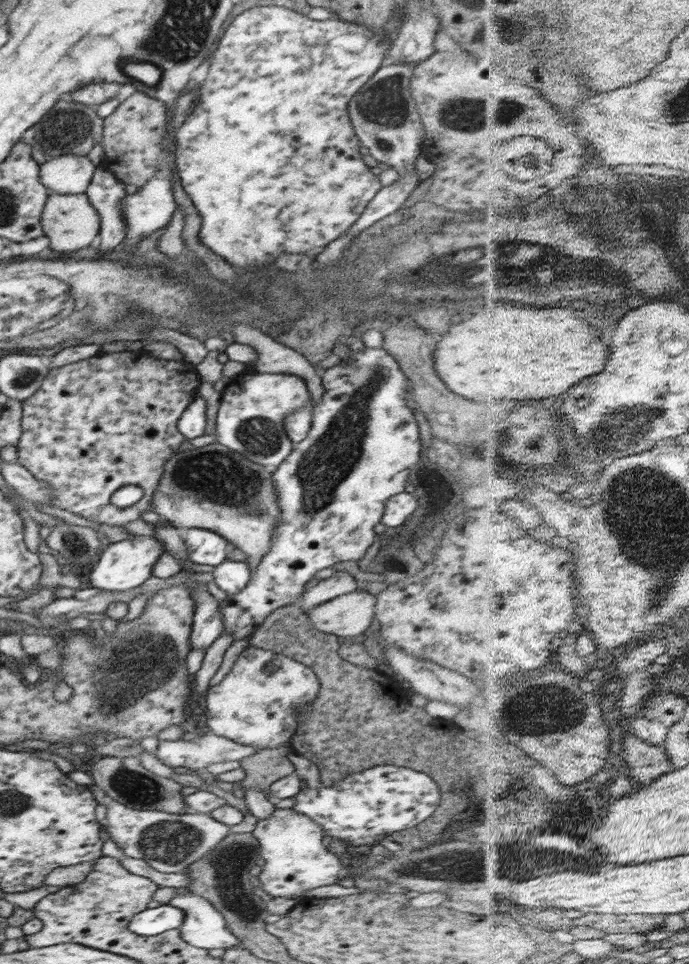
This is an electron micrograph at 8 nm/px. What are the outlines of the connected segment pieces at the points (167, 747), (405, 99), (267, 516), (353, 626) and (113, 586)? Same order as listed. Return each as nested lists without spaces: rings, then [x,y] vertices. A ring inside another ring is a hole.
[[[210,732],[195,741],[160,740],[155,756],[169,767],[184,766],[194,770],[206,770],[210,764],[239,761],[258,750],[255,746],[240,744]]]
[[[396,63],[389,66],[381,66],[377,73],[360,88],[350,99],[348,105],[349,117],[353,129],[361,142],[361,146],[368,148],[370,156],[373,156],[379,163],[384,162],[394,169],[399,177],[391,185],[381,187],[374,196],[373,201],[367,204],[360,218],[351,225],[344,235],[331,241],[325,247],[324,252],[318,254],[318,260],[322,264],[328,262],[342,263],[342,252],[348,248],[348,242],[362,230],[370,228],[385,216],[398,211],[404,202],[414,193],[414,189],[420,184],[414,163],[416,158],[422,155],[424,138],[424,125],[416,110],[414,99],[408,91],[410,78],[413,73],[414,64]]]
[[[218,443],[178,451],[164,466],[162,479],[154,490],[151,510],[159,514],[170,526],[179,530],[196,528],[222,536],[230,545],[241,549],[249,556],[246,561],[254,570],[255,566],[260,564],[262,555],[272,546],[275,526],[280,520],[281,510],[277,502],[276,488],[271,482],[274,473],[274,467],[271,469],[248,461],[248,458]]]
[[[358,590],[342,594],[311,608],[307,613],[311,626],[332,637],[360,636],[373,623],[376,596]]]
[[[135,535],[130,540],[114,542],[104,547],[96,565],[88,569],[89,578],[94,588],[106,591],[128,591],[140,586],[153,576],[153,568],[163,553],[163,546],[153,536]]]

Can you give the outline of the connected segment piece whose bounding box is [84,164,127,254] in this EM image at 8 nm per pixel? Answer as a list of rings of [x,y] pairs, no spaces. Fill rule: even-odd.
[[[97,164],[84,196],[90,200],[101,218],[100,254],[118,246],[127,235],[127,222],[123,217],[120,200],[127,194],[124,187],[125,183],[116,180],[111,171],[104,170],[101,164]]]

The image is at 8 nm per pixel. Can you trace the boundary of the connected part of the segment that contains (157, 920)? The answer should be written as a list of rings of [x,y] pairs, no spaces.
[[[169,906],[147,908],[131,918],[128,928],[140,937],[163,936],[172,929],[177,929],[183,923],[184,911]]]

